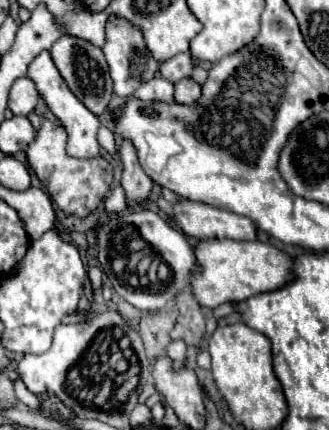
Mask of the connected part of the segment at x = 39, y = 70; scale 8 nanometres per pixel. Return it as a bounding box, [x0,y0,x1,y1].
[28,51,100,157]

